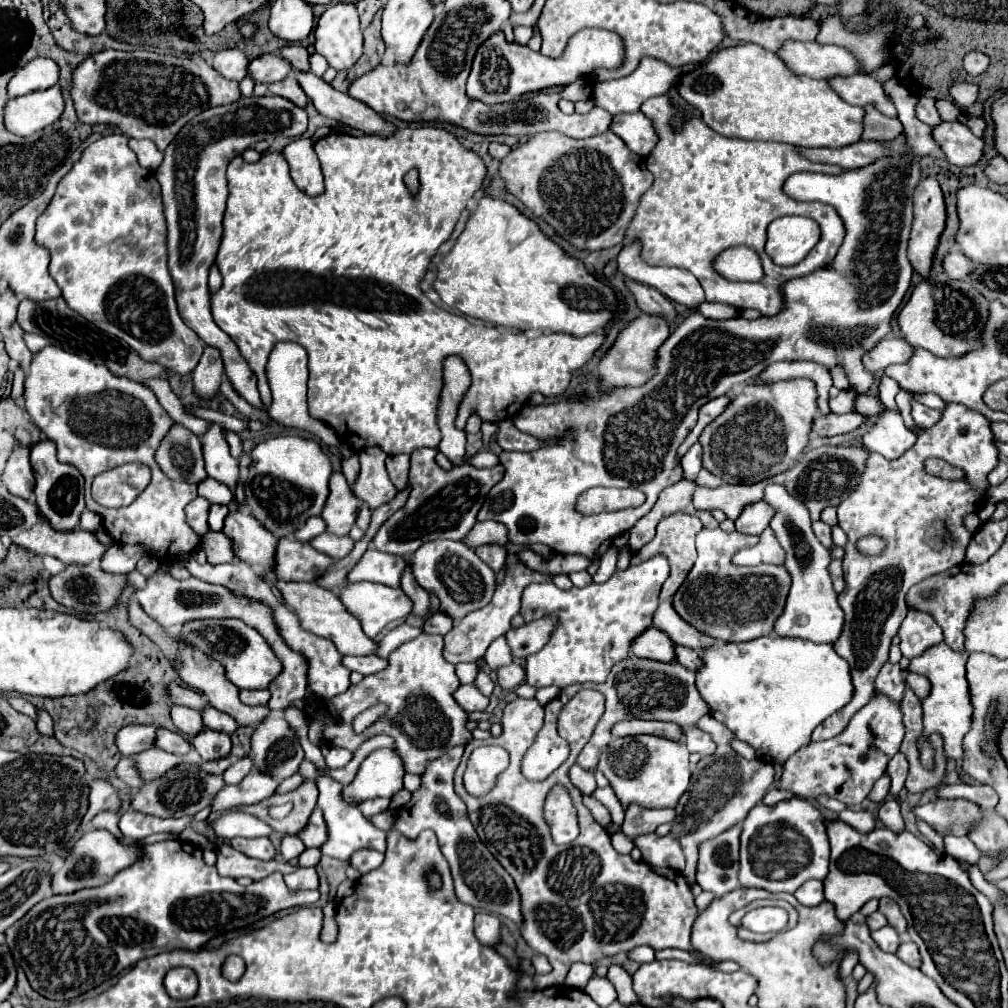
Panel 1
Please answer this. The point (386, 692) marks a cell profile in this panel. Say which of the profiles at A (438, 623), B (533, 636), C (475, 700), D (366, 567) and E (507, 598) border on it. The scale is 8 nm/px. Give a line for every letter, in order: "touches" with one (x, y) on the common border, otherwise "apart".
A: touches (432, 634)
B: apart
C: touches (457, 701)
D: apart
E: touches (443, 654)

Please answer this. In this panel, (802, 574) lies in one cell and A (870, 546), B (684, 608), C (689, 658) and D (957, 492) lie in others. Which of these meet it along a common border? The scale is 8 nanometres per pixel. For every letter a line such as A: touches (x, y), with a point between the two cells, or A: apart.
A: apart
B: touches (786, 599)
C: apart
D: touches (843, 617)

